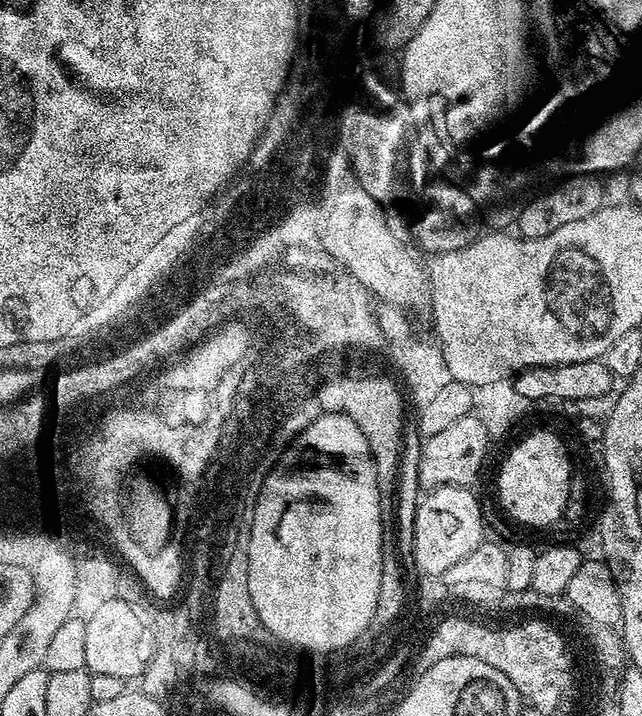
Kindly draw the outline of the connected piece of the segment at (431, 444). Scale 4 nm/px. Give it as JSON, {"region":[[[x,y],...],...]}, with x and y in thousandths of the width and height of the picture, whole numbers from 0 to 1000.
{"region":[[[737,578],[713,584],[695,595],[695,601],[682,601],[682,606],[659,610],[651,640],[650,673],[660,684],[674,682],[726,682],[740,677],[741,663],[760,637],[763,613],[754,595]]]}

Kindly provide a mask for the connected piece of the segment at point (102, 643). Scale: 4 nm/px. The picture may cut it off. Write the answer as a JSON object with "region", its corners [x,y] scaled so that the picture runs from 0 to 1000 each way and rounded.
{"region":[[[185,835],[168,837],[137,866],[134,874],[132,934],[143,941],[178,941],[178,947],[204,951],[204,944],[223,946],[237,922],[241,891],[232,867],[217,860],[213,845]]]}

